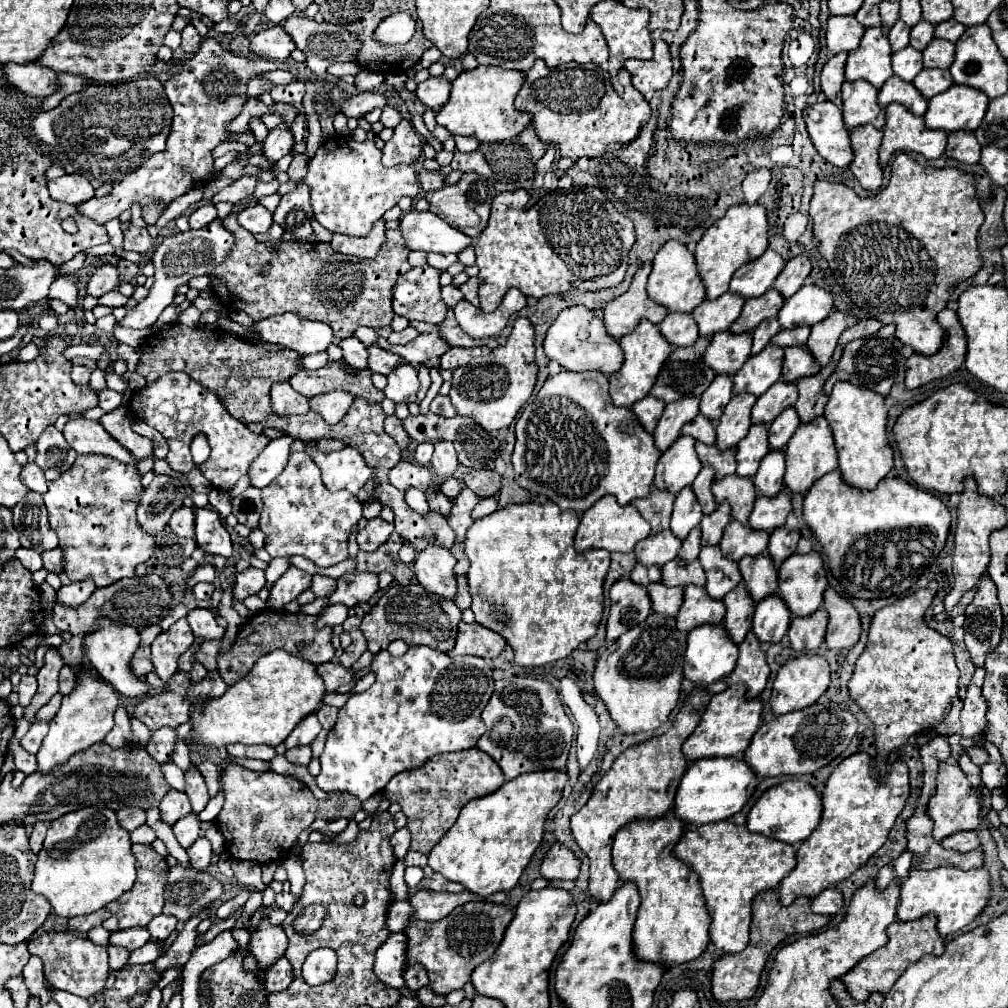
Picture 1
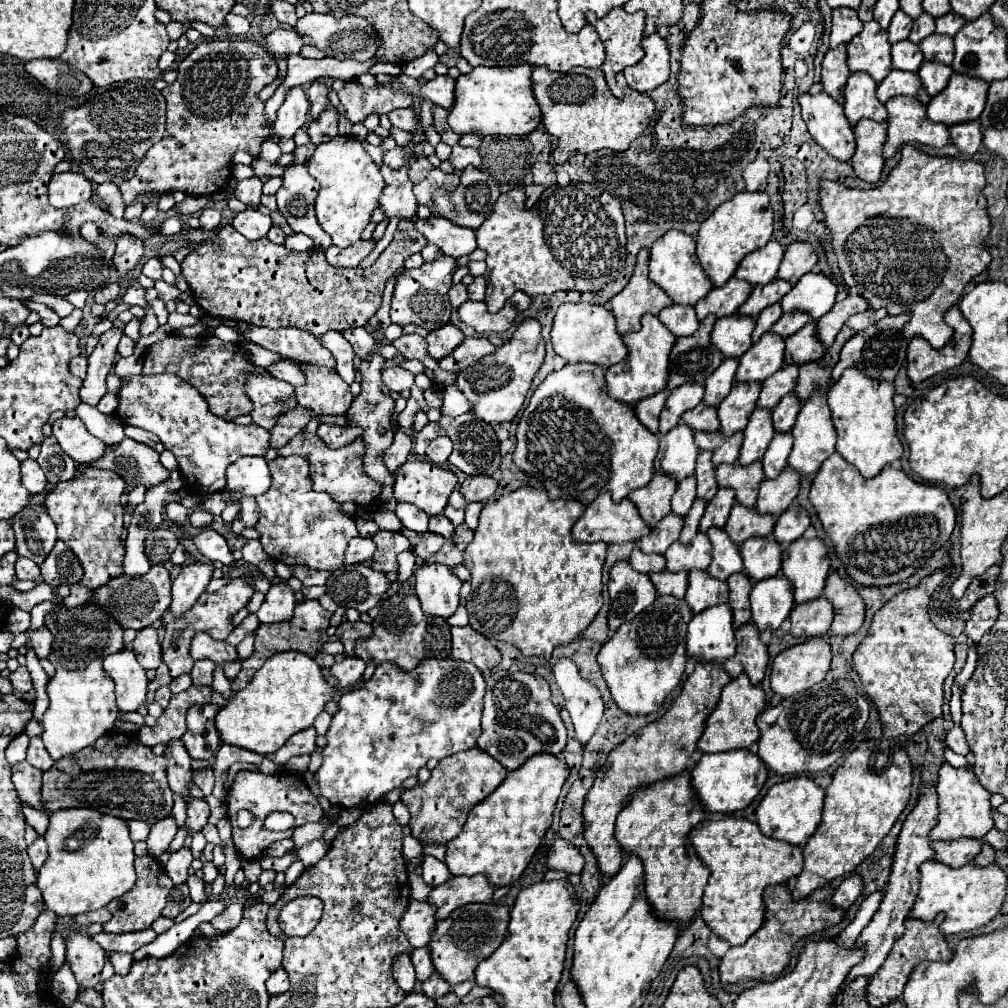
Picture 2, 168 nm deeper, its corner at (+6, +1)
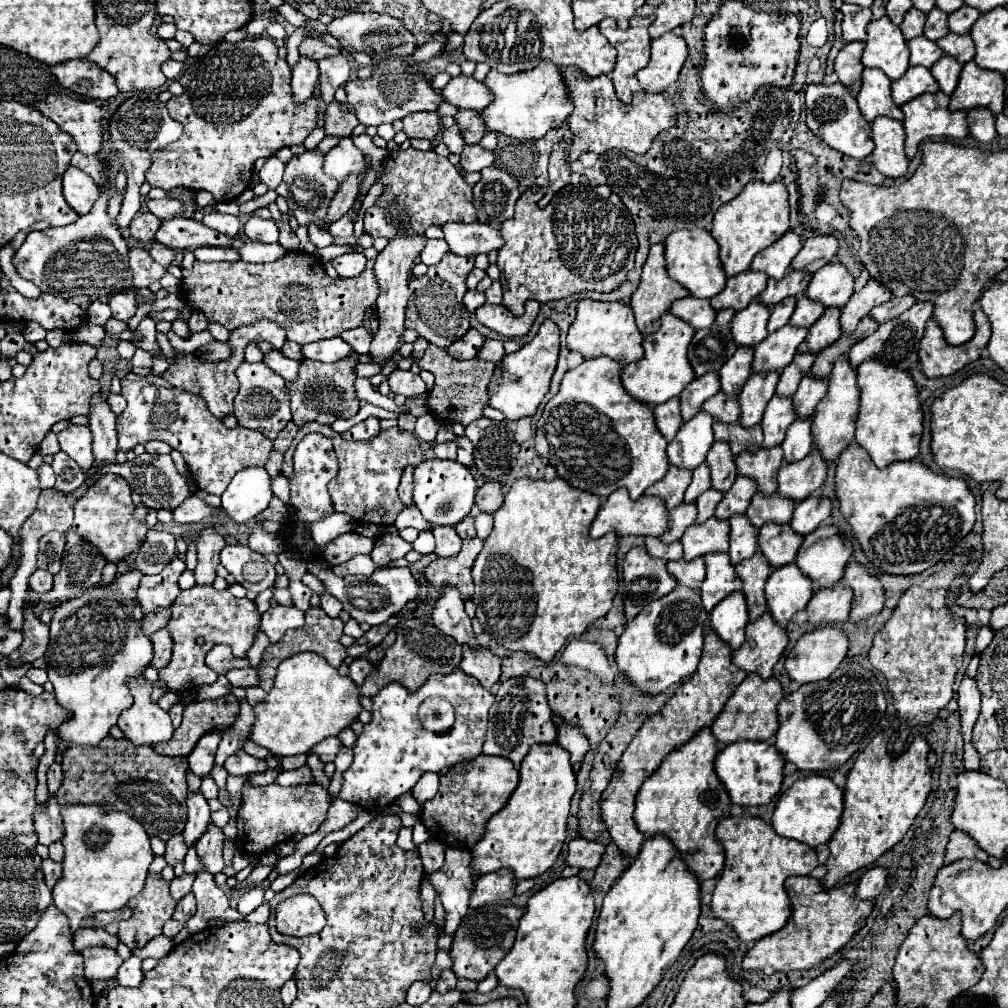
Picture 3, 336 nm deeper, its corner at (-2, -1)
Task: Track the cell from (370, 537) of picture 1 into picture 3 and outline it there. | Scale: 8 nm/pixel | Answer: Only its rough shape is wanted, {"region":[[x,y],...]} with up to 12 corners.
{"region":[[369,555],[333,567],[339,577],[371,575],[375,563]]}

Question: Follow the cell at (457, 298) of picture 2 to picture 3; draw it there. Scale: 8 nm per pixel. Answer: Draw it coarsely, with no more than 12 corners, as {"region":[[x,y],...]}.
{"region":[[467,291],[463,303],[473,313],[485,305],[485,293]]}

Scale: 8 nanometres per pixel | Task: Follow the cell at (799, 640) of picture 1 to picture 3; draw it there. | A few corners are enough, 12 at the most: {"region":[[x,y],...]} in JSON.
{"region":[[819,587],[807,605],[809,623],[843,623],[853,589]]}

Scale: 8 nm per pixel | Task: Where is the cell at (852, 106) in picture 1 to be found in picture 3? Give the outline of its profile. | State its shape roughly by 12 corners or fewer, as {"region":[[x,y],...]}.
{"region":[[863,69],[857,95],[867,121],[879,115],[903,121],[891,99],[891,79],[881,69]]}

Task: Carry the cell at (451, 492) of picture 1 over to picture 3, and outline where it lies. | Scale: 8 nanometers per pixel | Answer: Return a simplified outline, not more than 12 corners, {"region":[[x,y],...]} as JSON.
{"region":[[473,515],[463,519],[455,527],[461,539],[475,537]]}

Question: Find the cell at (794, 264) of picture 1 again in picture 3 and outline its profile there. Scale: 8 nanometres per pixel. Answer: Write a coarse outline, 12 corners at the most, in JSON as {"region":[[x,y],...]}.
{"region":[[835,235],[811,237],[791,267],[815,273],[835,257]]}

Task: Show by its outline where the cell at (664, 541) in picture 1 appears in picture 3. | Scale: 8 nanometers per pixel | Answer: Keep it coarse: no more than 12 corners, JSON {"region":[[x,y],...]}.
{"region":[[681,503],[669,515],[663,543],[681,539],[697,519],[695,503]]}

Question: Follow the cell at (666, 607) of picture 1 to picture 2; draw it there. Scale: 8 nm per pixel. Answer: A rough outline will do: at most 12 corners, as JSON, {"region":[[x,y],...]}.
{"region":[[651,573],[659,595],[681,599],[687,573]]}

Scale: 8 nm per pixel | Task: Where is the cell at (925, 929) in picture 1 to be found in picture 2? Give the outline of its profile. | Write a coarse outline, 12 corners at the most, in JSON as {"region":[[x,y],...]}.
{"region":[[939,919],[905,921],[905,933],[867,985],[881,1007],[901,995],[911,969],[949,961]]}

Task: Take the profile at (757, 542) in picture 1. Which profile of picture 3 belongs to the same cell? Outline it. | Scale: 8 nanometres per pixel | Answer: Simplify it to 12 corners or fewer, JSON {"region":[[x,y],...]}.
{"region":[[755,493],[747,509],[759,529],[765,523],[789,523],[795,501],[785,495]]}

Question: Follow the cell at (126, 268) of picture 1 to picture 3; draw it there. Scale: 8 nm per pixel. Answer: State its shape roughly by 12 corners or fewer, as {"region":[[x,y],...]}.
{"region":[[145,211],[133,219],[129,231],[137,243],[149,247],[161,225]]}

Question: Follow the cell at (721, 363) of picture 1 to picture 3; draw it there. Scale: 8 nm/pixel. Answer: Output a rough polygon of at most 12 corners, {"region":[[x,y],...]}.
{"region":[[757,299],[735,313],[737,345],[755,347],[767,333],[769,307]]}

